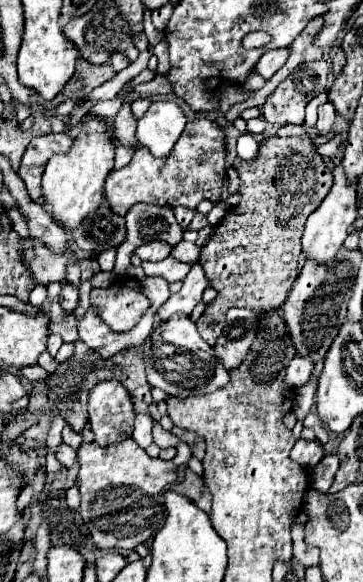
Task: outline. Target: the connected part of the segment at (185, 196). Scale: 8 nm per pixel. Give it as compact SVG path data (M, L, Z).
M211 118L191 120L187 122L185 132L181 134L179 142L175 144L169 156L155 158L151 152L145 150L145 146L137 148L133 160L125 168L113 170L107 176L105 198L111 210L119 216L125 216L127 210L137 202L149 202L173 208L185 206L191 210L195 210L203 200L217 204L223 194L223 182L227 172L225 152L227 152L225 132L215 120Z

